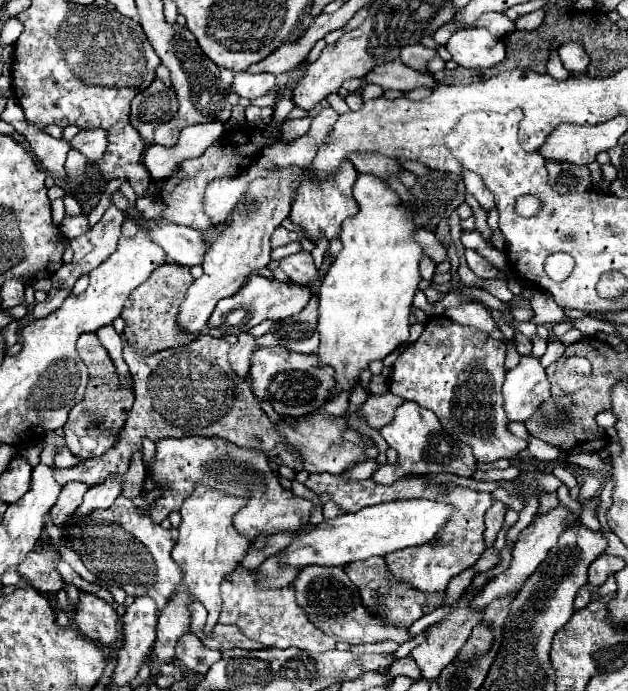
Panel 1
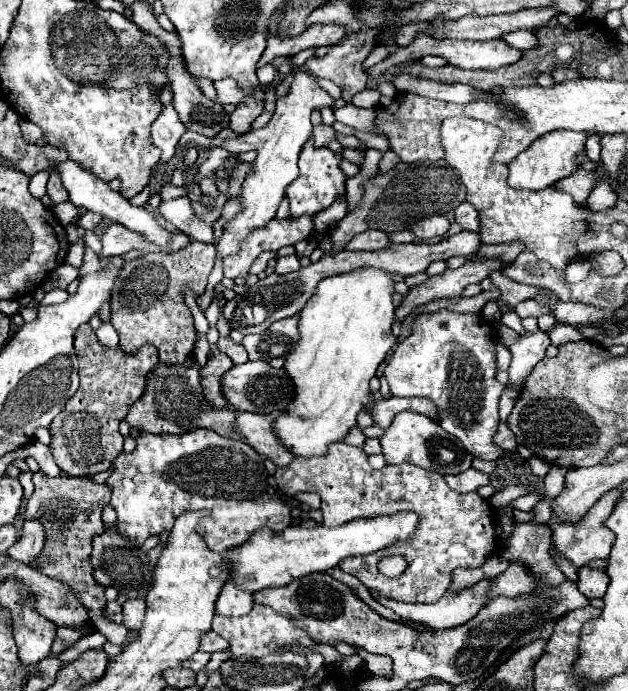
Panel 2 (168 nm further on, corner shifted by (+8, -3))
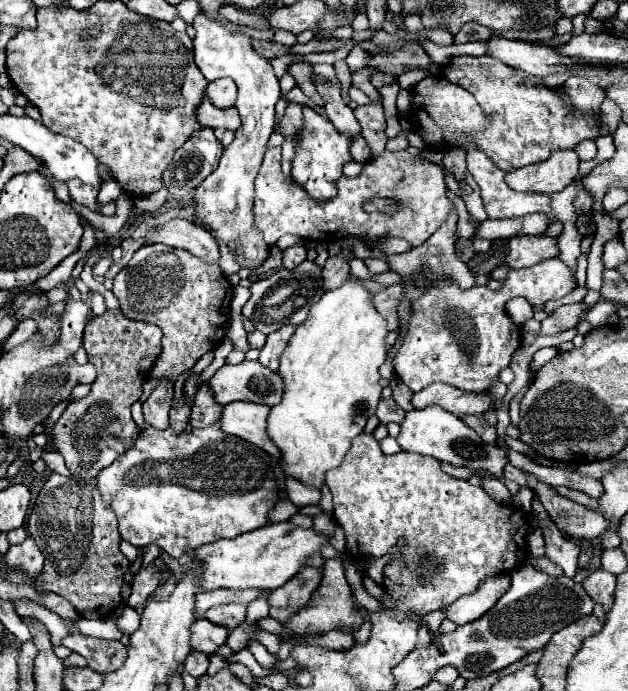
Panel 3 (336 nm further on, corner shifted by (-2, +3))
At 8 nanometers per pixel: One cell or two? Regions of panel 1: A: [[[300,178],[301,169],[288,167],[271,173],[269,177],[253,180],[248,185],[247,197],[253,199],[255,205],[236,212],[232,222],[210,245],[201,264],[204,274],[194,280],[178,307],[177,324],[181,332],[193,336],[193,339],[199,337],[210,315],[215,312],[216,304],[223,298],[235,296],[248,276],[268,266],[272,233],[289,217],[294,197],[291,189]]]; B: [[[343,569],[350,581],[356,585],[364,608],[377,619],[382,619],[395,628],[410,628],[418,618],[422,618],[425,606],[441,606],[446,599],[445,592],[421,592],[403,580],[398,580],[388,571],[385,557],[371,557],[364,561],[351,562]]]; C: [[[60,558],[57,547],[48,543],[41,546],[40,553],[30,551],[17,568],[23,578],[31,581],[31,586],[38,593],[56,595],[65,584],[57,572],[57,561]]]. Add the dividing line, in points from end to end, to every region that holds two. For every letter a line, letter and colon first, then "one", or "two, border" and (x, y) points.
A: one
B: one
C: one

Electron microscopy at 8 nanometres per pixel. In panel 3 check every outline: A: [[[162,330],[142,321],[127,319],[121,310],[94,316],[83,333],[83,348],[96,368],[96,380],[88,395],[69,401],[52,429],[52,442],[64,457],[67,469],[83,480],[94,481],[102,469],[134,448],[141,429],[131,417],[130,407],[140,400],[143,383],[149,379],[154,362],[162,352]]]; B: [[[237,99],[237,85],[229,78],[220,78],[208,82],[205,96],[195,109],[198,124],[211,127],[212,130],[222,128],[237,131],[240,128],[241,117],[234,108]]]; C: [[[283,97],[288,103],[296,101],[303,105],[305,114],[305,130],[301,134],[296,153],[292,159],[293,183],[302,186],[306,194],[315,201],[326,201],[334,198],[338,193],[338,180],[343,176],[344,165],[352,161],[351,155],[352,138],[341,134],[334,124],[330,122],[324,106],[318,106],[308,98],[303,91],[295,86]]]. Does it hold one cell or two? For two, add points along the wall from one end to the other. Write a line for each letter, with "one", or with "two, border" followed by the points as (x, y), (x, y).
A: one
B: two, border (205, 96), (217, 107), (233, 106)
C: two, border (303, 106), (310, 106), (328, 119)

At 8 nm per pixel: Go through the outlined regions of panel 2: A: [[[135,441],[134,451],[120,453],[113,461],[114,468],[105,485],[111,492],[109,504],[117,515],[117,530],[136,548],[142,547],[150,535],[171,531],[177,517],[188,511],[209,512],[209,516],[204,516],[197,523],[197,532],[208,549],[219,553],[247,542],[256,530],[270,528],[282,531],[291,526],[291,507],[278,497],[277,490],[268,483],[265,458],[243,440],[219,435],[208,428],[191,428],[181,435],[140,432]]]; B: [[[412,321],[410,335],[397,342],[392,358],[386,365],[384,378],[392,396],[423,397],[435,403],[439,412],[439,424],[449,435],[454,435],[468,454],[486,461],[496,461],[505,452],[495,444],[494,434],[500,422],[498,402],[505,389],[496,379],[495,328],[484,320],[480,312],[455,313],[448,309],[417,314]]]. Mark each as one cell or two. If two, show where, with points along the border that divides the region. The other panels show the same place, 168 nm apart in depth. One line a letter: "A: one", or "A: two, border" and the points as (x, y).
A: one
B: one

